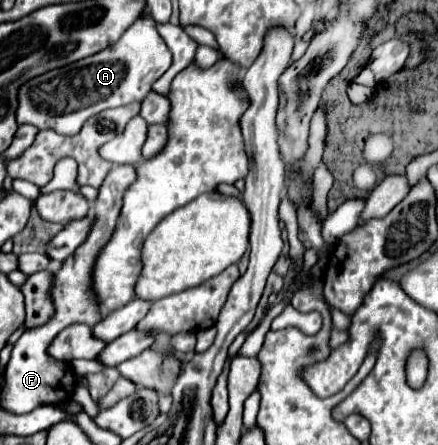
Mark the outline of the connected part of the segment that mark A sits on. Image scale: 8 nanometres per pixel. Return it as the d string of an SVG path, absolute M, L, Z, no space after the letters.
M151 16L133 22L125 34L109 48L77 60L69 66L49 70L21 86L17 122L33 124L37 130L55 130L59 134L77 134L83 122L107 108L141 102L151 84L171 66L171 52L155 30Z

